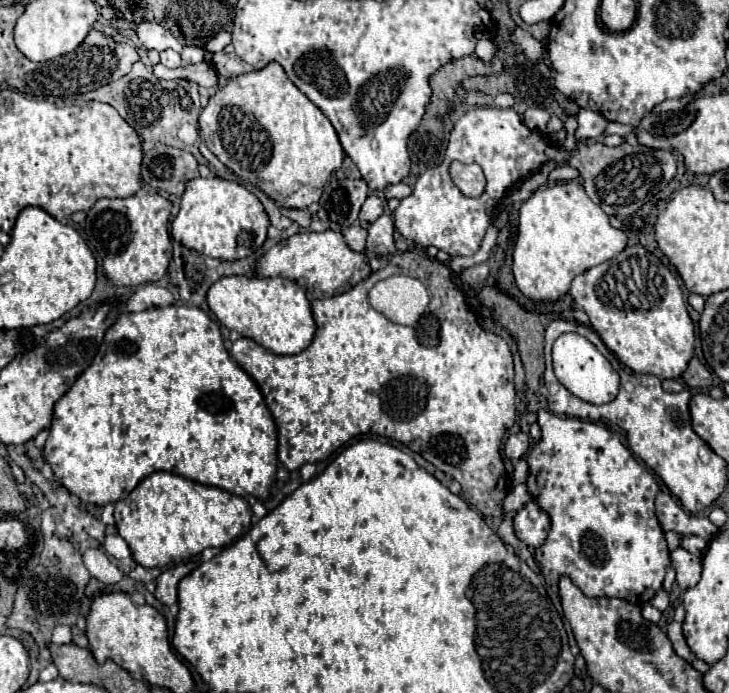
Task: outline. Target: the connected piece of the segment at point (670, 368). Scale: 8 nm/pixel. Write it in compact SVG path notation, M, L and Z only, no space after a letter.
M641 244L627 246L613 260L579 274L571 282L569 294L587 312L605 346L625 366L661 380L677 378L685 372L695 352L695 328L687 314L681 286L671 270Z

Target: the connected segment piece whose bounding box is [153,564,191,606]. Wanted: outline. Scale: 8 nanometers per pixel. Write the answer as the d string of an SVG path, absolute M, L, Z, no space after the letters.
M179 564L179 566L175 566L175 568L171 568L171 570L165 570L165 572L161 572L159 576L157 576L157 580L155 580L155 598L159 600L159 602L163 602L163 604L175 604L177 602L177 584L179 584L179 580L183 578L183 576L187 576L191 570L189 570L189 566L187 564Z

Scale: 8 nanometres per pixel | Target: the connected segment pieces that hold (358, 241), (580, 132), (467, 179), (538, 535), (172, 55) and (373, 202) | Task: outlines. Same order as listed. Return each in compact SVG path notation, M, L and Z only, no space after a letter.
M359 222L351 224L351 226L345 230L343 236L345 236L345 242L347 242L347 246L349 246L351 250L355 250L355 252L363 252L363 250L365 250L367 230L365 230Z
M589 108L581 110L581 122L579 128L575 130L575 138L577 140L585 140L585 138L599 138L607 128L607 120L599 114L593 112Z
M453 162L451 178L457 184L457 188L467 196L475 198L475 196L481 196L481 192L485 190L485 176L477 164Z
M529 502L515 514L513 526L515 526L515 536L521 542L525 542L531 548L539 548L549 534L551 522L537 502Z
M163 50L163 52L161 52L161 64L167 66L167 68L179 68L179 66L183 66L183 60L177 52L173 52L173 50Z
M369 194L367 200L365 200L363 206L361 206L359 220L371 224L371 222L377 220L377 216L381 216L381 214L383 214L383 200L381 200L377 194Z

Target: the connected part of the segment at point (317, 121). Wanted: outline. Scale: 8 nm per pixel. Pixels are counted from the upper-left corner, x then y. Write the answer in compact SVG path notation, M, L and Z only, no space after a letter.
M277 62L231 78L199 116L207 148L237 176L259 186L285 208L307 208L321 198L329 176L341 168L343 148L327 116L287 78Z

